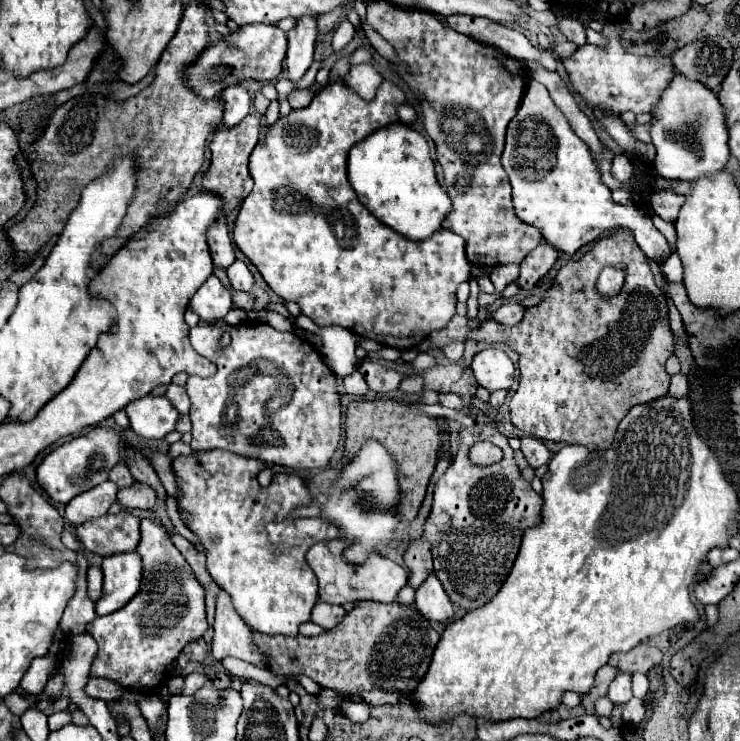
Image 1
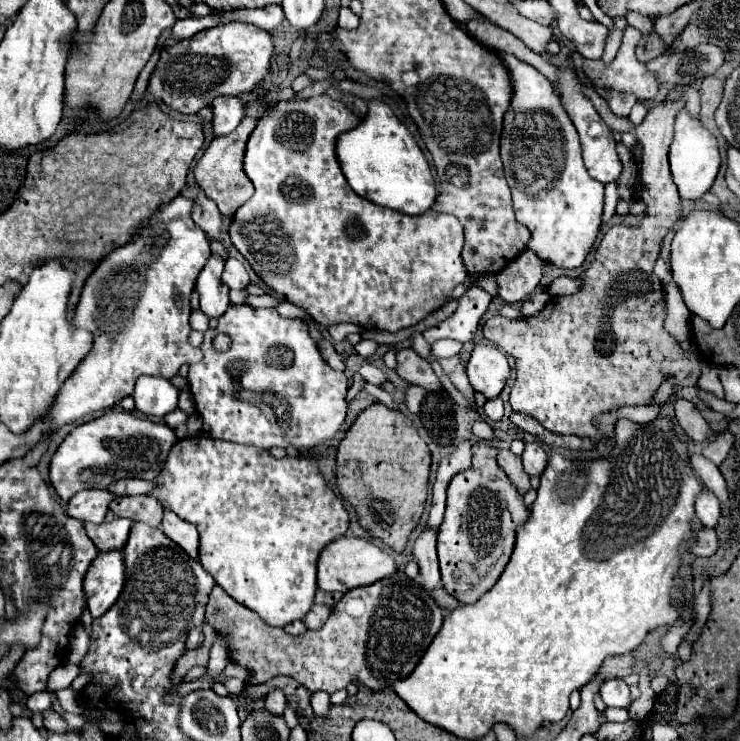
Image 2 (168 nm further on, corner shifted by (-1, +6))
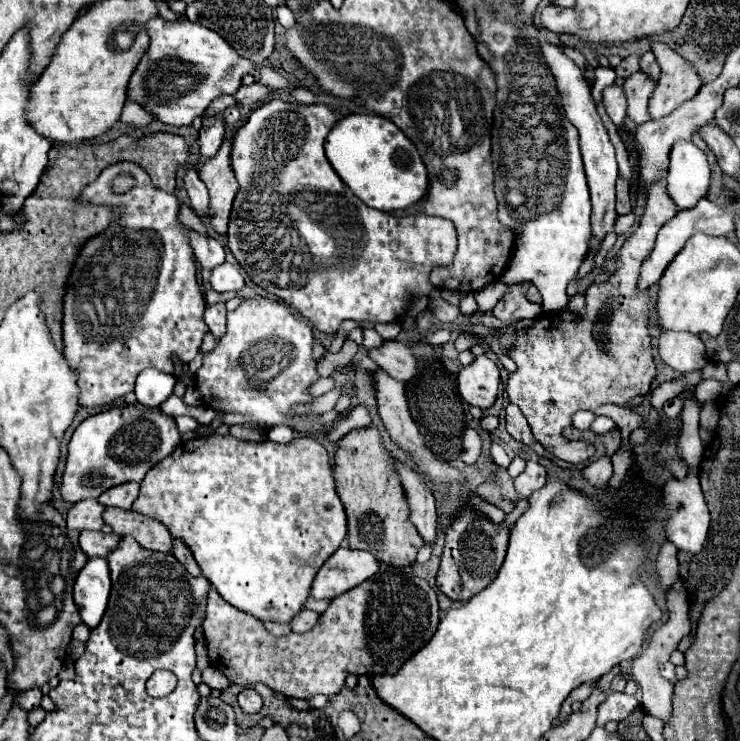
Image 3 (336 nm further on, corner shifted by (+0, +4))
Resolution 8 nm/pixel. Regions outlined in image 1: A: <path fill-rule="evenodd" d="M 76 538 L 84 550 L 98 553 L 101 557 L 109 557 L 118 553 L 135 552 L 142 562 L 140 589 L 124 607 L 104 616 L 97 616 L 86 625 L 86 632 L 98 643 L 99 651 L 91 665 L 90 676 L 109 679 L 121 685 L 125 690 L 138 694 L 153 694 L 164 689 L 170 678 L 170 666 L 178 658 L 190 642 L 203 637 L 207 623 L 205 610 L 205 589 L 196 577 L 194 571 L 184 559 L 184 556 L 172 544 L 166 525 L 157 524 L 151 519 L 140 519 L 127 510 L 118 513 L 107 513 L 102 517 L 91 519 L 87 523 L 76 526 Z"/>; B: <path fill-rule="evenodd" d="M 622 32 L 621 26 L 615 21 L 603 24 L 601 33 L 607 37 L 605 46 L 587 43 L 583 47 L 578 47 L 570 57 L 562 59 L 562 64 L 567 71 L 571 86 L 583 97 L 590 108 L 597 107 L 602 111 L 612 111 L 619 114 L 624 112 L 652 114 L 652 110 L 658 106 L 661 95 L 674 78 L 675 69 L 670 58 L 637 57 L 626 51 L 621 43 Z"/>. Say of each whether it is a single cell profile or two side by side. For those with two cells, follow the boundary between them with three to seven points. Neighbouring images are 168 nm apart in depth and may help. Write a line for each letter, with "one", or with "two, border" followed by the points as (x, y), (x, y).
A: two, border (140, 521), (139, 539), (136, 543), (135, 551)
B: one

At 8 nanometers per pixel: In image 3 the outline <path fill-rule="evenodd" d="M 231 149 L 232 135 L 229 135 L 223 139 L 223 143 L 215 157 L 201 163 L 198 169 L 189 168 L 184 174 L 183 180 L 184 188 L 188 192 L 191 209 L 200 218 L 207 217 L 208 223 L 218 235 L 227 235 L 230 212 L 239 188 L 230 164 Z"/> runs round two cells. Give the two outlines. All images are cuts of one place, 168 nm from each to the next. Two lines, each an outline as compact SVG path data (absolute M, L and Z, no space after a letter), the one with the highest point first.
M229 135L223 139L218 154L201 163L198 168L199 177L209 193L206 217L218 235L227 235L230 212L239 188L230 164L231 149L232 135Z
M189 168L184 174L184 188L188 192L191 209L200 218L206 217L209 204L207 187L199 177L198 169Z

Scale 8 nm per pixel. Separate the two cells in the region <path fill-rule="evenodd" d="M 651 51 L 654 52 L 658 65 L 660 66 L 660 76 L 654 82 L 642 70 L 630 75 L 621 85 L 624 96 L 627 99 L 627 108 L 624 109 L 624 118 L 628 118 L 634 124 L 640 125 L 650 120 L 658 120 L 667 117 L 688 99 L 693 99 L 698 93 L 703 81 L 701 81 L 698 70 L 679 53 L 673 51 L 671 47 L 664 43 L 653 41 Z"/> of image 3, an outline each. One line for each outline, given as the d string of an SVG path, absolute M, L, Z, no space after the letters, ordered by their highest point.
M653 41L651 51L656 56L661 73L649 100L649 113L651 120L658 120L672 114L684 101L693 99L701 85L703 85L703 81L701 81L698 70L690 62L682 58L679 53L673 51L671 47L666 46L664 43Z
M642 70L626 78L624 84L621 85L627 99L624 118L628 118L637 125L651 120L649 100L656 84L657 82L650 79Z

